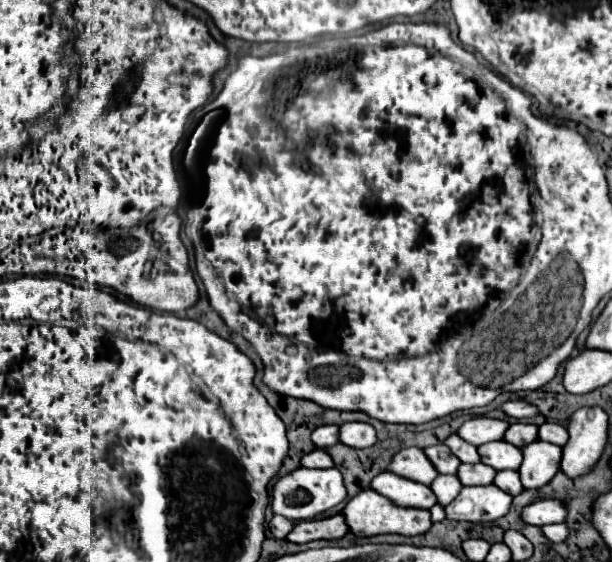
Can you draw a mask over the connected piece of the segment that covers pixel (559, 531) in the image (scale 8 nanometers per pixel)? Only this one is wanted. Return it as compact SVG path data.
M549 524L549 526L543 526L541 532L549 542L563 542L569 530L565 530L565 524Z

